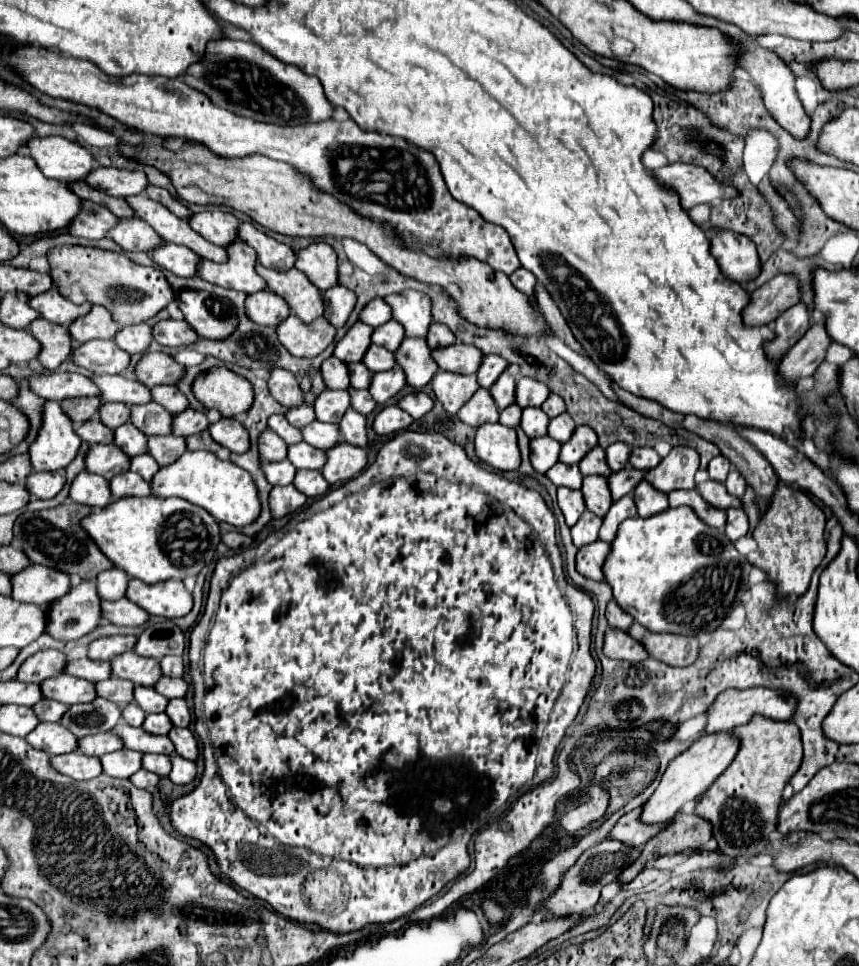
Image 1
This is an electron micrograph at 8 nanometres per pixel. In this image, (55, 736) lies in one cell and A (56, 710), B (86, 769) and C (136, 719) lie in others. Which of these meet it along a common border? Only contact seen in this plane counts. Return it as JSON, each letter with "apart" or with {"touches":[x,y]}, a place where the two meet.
{"A":{"touches":[50,721]},"B":{"touches":[63,754]},"C":"apart"}

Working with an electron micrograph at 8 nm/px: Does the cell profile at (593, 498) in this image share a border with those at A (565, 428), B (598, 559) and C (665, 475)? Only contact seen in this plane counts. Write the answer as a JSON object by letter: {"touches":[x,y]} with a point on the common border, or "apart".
{"A":"apart","B":"apart","C":"apart"}

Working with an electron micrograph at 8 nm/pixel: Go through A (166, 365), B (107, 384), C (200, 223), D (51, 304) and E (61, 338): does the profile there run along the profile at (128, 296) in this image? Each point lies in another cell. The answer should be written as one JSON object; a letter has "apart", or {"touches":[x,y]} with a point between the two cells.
{"A":"apart","B":"apart","C":"apart","D":{"touches":[69,299]},"E":"apart"}

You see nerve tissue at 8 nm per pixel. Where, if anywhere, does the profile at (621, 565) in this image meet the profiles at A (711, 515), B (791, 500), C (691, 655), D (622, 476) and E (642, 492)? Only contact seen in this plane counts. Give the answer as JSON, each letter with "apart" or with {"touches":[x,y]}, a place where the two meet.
{"A":{"touches":[697,516]},"B":{"touches":[749,561]},"C":{"touches":[663,632]},"D":"apart","E":{"touches":[653,515]}}

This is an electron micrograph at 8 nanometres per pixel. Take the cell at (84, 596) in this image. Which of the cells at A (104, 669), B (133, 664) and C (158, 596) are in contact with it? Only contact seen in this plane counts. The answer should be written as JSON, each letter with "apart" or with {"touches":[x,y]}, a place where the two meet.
{"A":"apart","B":"apart","C":"apart"}

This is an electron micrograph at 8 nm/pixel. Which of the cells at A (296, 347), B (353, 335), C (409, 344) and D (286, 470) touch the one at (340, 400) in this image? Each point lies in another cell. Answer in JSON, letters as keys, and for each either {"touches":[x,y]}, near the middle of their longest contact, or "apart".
{"A":"apart","B":"apart","C":"apart","D":"apart"}

